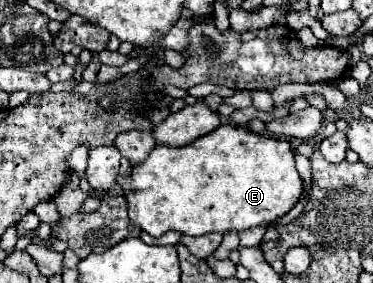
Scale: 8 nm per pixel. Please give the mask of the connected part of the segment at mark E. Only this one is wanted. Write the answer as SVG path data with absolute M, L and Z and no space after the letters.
M221 124L211 134L179 148L157 144L151 154L139 162L139 166L131 168L127 178L119 178L119 186L127 198L131 222L155 238L169 230L187 236L201 236L209 232L225 234L227 230L247 230L259 224L269 224L275 218L285 216L303 192L303 180L295 168L291 142L251 132L239 124Z

